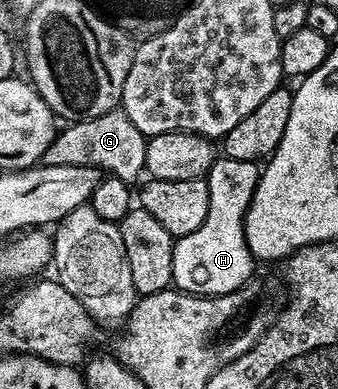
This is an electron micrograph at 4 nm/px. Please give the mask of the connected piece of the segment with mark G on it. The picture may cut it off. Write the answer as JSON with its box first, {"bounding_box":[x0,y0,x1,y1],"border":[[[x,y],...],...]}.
{"bounding_box":[43,110,147,182],"border":[[[114,110],[107,114],[99,114],[99,118],[79,120],[62,127],[53,137],[43,160],[51,166],[82,164],[99,168],[129,182],[132,181],[133,172],[142,171],[146,143],[147,137],[139,130],[135,130],[135,122],[131,122],[131,118],[127,118],[125,112]]]}

